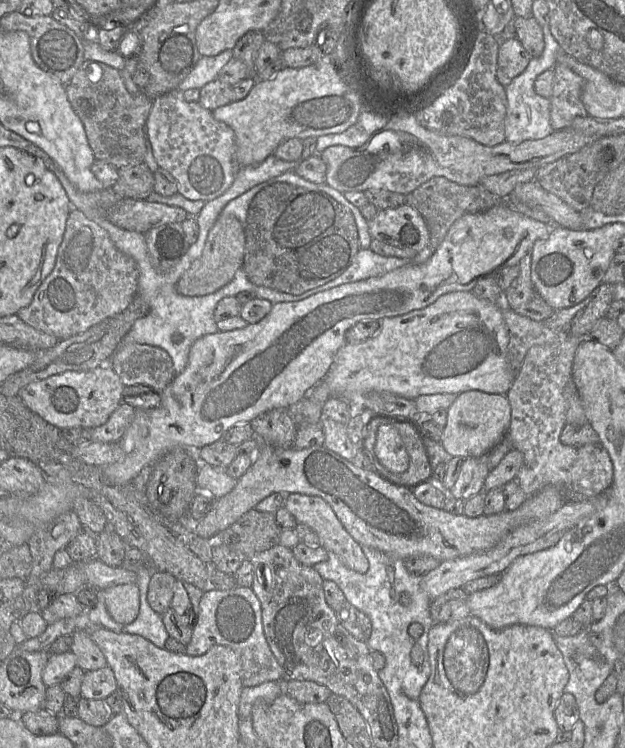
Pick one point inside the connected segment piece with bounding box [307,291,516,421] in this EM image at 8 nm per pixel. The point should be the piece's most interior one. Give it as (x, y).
(458, 343)

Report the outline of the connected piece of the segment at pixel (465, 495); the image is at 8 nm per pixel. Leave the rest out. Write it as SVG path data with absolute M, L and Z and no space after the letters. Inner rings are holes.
M483 456L464 459L460 474L448 492L456 499L467 500L482 493L484 482L489 473L488 465Z

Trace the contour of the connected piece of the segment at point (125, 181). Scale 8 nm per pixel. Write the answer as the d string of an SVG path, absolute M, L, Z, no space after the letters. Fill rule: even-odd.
M145 163L118 169L118 180L111 190L120 198L146 200L154 188L154 173Z

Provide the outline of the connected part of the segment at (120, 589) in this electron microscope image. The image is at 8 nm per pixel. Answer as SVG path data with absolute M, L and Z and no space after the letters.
M136 582L115 585L98 591L103 592L107 611L117 623L125 626L137 618L140 593Z

